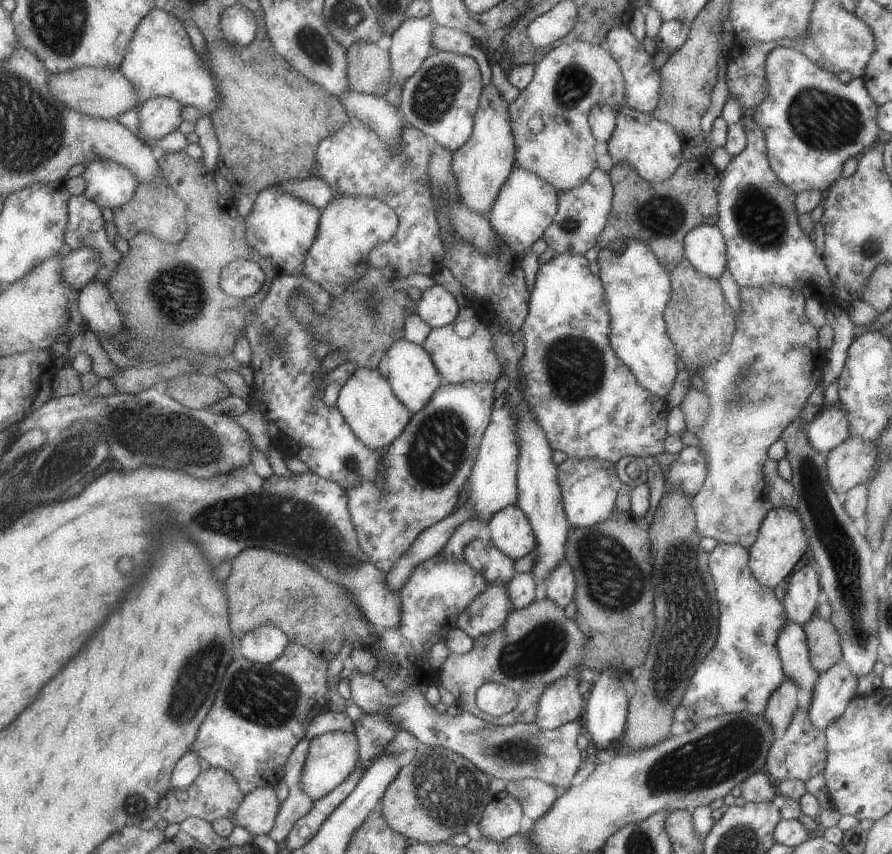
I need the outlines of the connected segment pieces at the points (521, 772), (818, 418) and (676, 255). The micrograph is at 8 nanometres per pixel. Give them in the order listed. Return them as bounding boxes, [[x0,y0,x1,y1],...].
[[347,672,588,789],[805,403,849,454],[597,156,719,271]]

